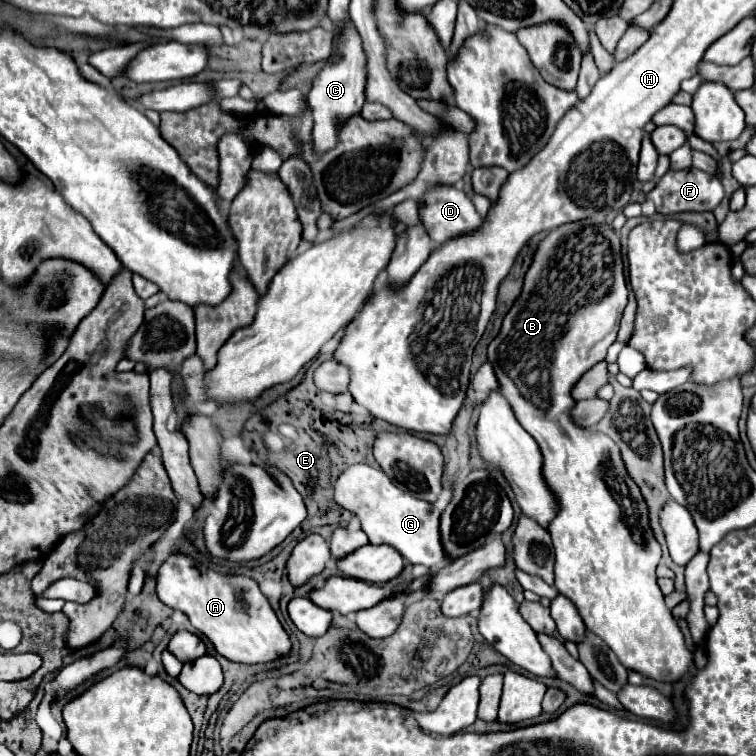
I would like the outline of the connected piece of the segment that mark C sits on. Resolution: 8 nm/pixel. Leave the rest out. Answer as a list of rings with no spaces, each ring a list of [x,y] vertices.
[[[349,20],[343,28],[333,30],[333,54],[339,56],[339,60],[329,62],[323,66],[321,74],[313,80],[313,90],[309,90],[307,100],[313,110],[313,144],[317,152],[327,152],[337,144],[337,130],[339,126],[349,120],[353,114],[361,110],[365,104],[365,50],[361,46],[361,36],[357,34],[355,24]]]

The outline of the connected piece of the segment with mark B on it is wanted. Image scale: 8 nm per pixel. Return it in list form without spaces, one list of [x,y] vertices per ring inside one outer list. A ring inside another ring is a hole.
[[[589,222],[567,224],[567,232],[573,234],[557,234],[557,230],[551,230],[539,244],[525,276],[523,292],[505,316],[501,332],[489,344],[487,356],[495,364],[503,396],[511,404],[519,424],[539,442],[545,480],[561,502],[561,512],[549,526],[555,546],[555,588],[575,604],[585,628],[615,650],[627,670],[673,684],[691,670],[693,652],[685,646],[683,634],[657,586],[655,568],[661,560],[661,546],[649,528],[645,500],[635,482],[627,476],[617,444],[601,432],[587,432],[575,426],[569,418],[569,410],[575,406],[571,398],[573,384],[591,366],[605,360],[607,348],[617,338],[619,320],[627,306],[629,292],[623,276],[619,236],[603,224],[589,226]]]

